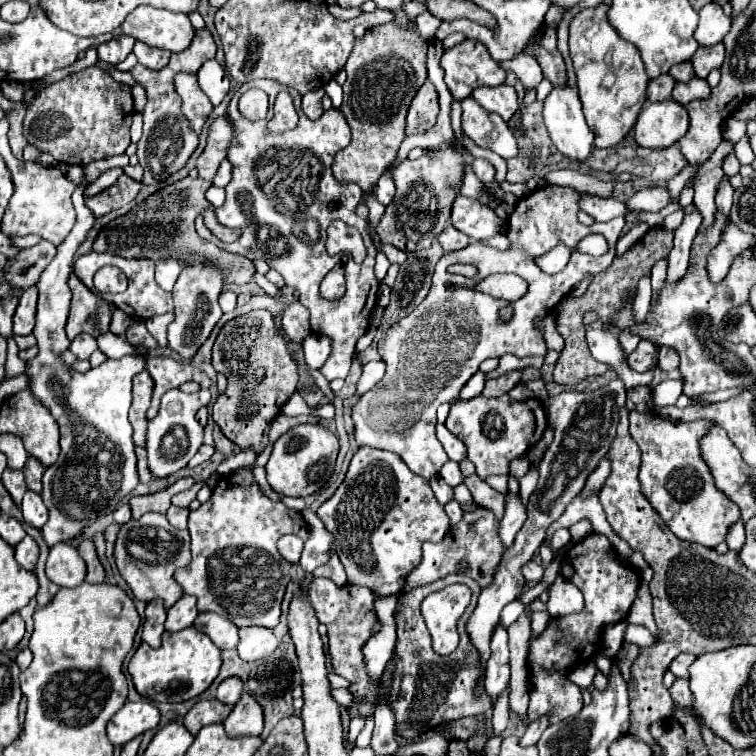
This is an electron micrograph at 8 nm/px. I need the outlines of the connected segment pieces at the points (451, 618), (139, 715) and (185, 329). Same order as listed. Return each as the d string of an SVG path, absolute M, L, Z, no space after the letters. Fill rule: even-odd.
M452 584L432 592L421 604L421 613L432 636L434 652L448 656L459 644L458 620L464 614L472 592L464 584Z
M126 702L108 722L108 738L112 744L126 744L128 740L156 728L160 712L150 702Z
M192 264L192 266L182 268L182 274L178 276L178 282L176 282L174 290L172 290L176 318L168 326L168 346L182 360L192 360L194 358L198 348L208 340L212 328L222 318L222 310L218 306L218 296L222 292L222 286L224 286L222 276L214 266Z

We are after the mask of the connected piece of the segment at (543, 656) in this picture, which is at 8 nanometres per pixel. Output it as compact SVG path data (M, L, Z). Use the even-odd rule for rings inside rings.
M590 534L586 540L570 546L570 550L564 556L562 576L572 580L580 592L584 594L584 610L580 614L560 616L552 618L542 632L542 636L530 640L530 652L528 652L528 664L530 664L530 706L528 716L530 720L540 718L542 714L550 714L550 724L562 722L582 708L582 694L576 684L568 680L568 670L574 664L582 664L600 648L600 634L602 624L614 624L626 618L630 604L636 598L636 588L640 584L640 576L634 568L624 566L618 558L614 558L614 550L606 536ZM574 564L580 564L590 570L574 570Z

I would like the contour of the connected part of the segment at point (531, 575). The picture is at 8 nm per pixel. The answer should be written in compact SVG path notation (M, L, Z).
M528 562L528 564L524 566L524 578L526 578L526 580L532 580L532 582L542 582L542 578L544 578L544 568L542 568L540 564L536 564L536 562Z

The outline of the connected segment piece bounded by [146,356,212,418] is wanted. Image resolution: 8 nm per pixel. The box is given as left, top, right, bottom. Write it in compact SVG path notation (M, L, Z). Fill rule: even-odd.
M154 356L146 362L146 370L150 372L154 380L154 396L152 396L152 406L148 410L148 418L154 418L158 414L160 398L168 392L178 388L184 382L198 382L202 388L210 388L210 378L200 370L190 366L190 362L178 362L174 358L162 358Z

